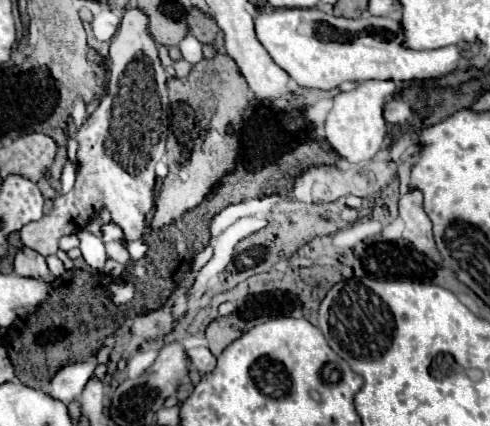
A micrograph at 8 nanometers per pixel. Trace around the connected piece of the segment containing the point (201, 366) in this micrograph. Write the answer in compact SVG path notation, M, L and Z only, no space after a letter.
M193 348L193 350L189 350L187 354L189 354L193 366L195 366L201 374L207 374L207 372L211 372L211 370L215 368L215 360L217 360L217 358L211 354L209 348Z

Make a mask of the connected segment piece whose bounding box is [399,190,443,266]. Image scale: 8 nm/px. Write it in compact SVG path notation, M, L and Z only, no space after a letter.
M403 192L401 200L399 200L399 216L405 222L405 230L403 230L403 238L409 240L417 252L421 252L423 256L427 256L433 264L443 266L443 260L435 248L435 240L433 240L433 232L431 232L431 220L427 218L427 214L423 212L423 196L421 192Z

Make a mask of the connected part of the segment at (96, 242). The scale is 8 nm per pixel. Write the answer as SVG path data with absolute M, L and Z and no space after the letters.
M81 230L77 236L81 240L79 249L84 260L91 266L92 270L101 272L107 259L103 240L97 238L97 236L93 236L93 234L89 234L89 232L85 232L85 230Z

